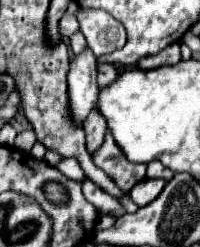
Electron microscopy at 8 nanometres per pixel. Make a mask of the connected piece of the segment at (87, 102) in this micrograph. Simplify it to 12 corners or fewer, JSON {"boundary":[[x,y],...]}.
{"boundary":[[90,48],[70,60],[72,116],[82,122],[96,106],[96,56]]}

